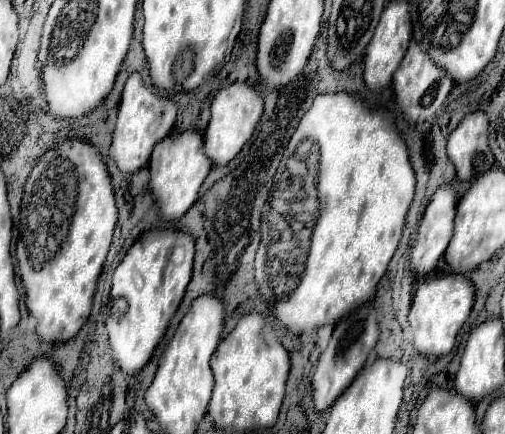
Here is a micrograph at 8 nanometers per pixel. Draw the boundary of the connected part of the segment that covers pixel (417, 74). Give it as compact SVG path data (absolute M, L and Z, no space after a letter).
M411 41L409 49L407 49L403 61L401 61L401 65L393 73L395 99L397 99L397 105L403 111L405 121L407 123L417 123L417 121L425 121L431 115L435 115L437 109L443 105L443 101L445 101L447 93L451 91L451 87L453 87L451 75L443 67L435 65L431 61L431 57L421 49L419 43Z

